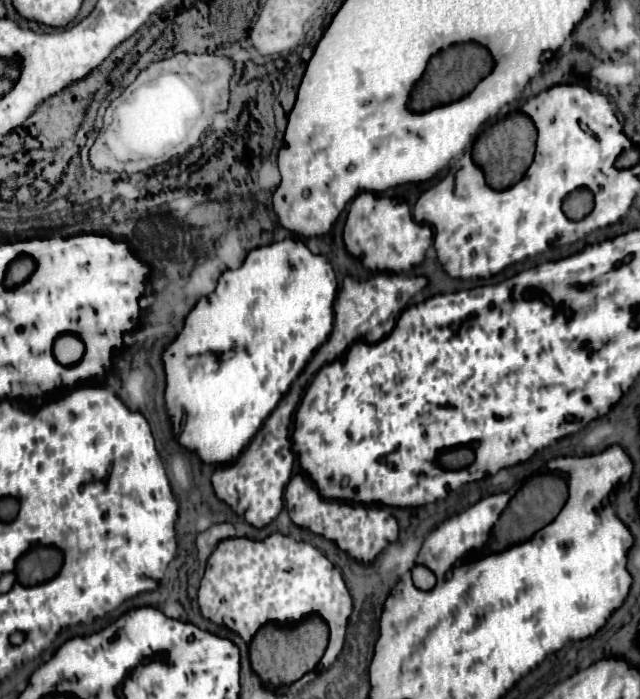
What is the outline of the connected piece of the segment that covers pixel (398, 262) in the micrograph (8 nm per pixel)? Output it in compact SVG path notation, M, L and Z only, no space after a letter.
M362 193L352 201L344 225L344 245L354 259L360 259L366 271L406 273L422 263L430 243L432 229L428 225L416 223L406 203L394 203L392 199L378 197L374 193Z

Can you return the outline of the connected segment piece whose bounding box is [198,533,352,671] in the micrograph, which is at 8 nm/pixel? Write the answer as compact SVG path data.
M272 533L264 541L226 539L208 559L198 589L198 607L204 619L220 623L242 639L252 639L266 623L298 623L310 613L320 615L330 627L330 641L320 671L326 671L344 647L352 599L338 569L310 543Z

